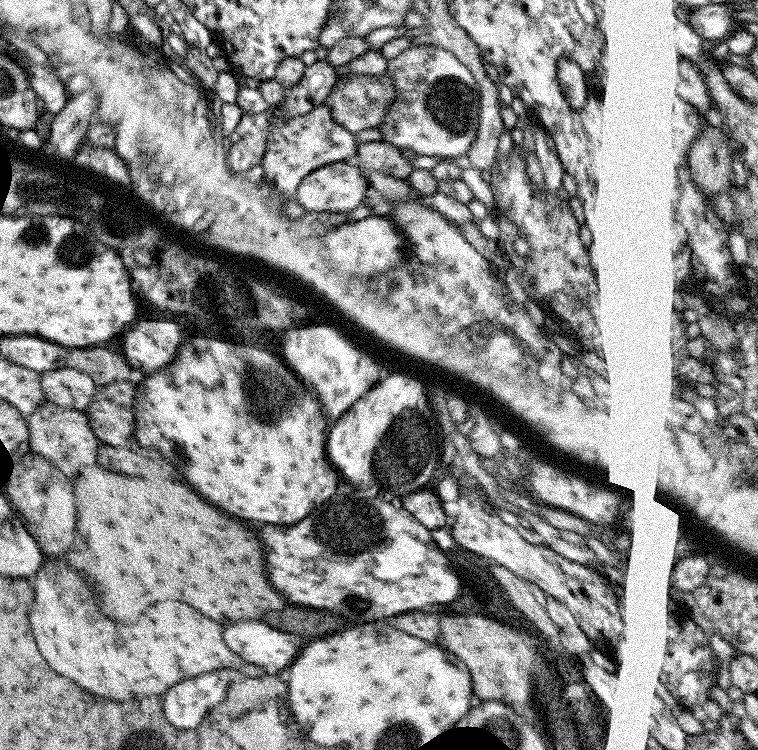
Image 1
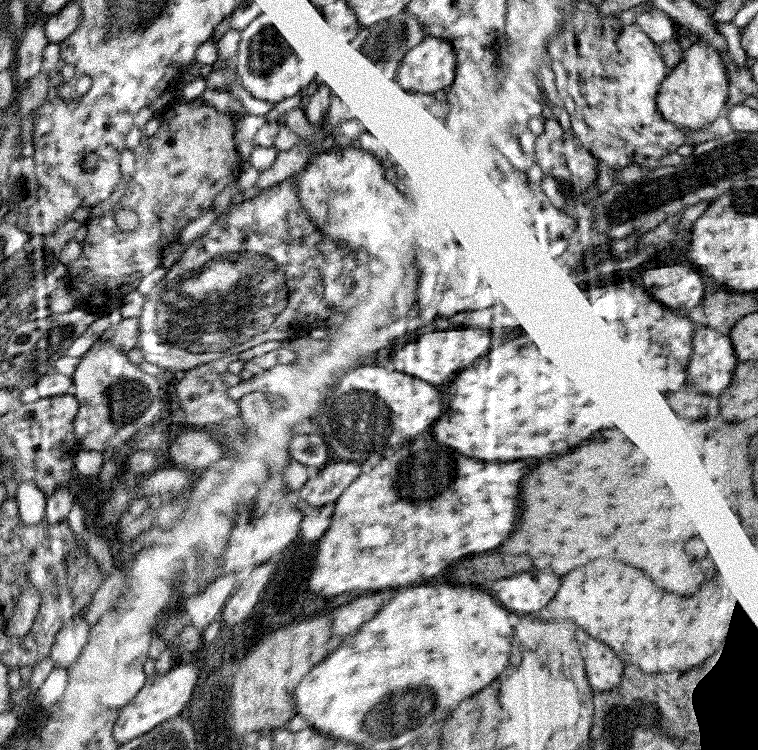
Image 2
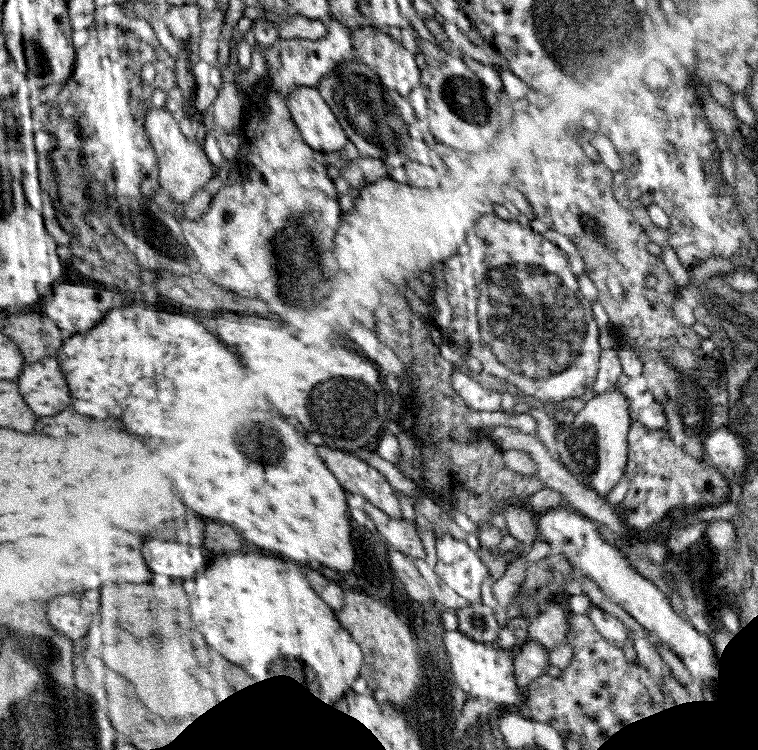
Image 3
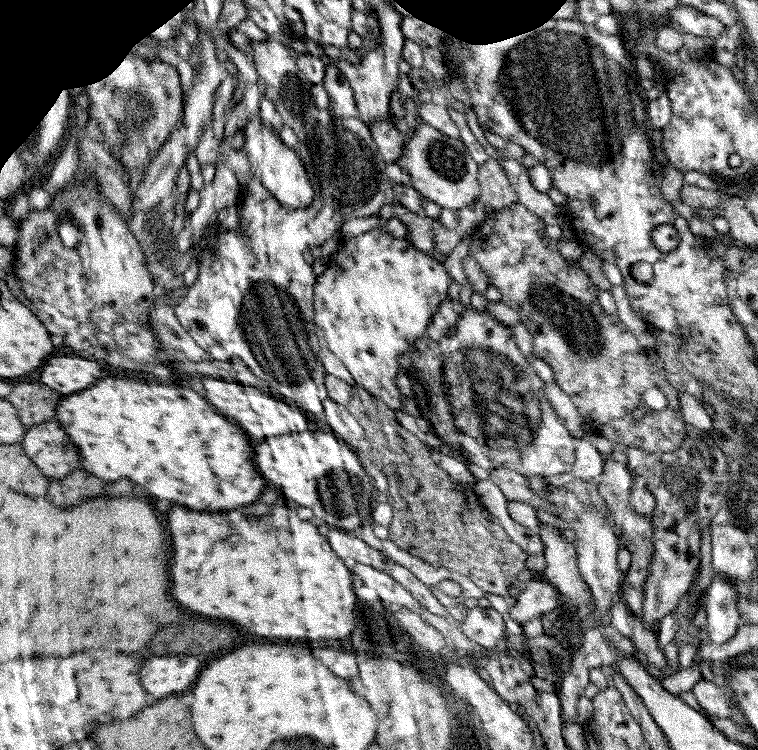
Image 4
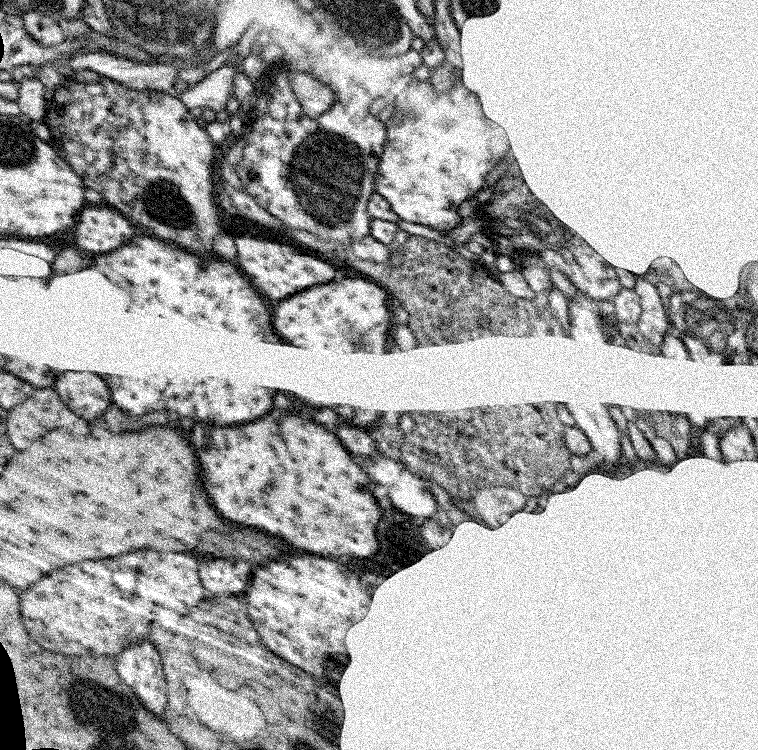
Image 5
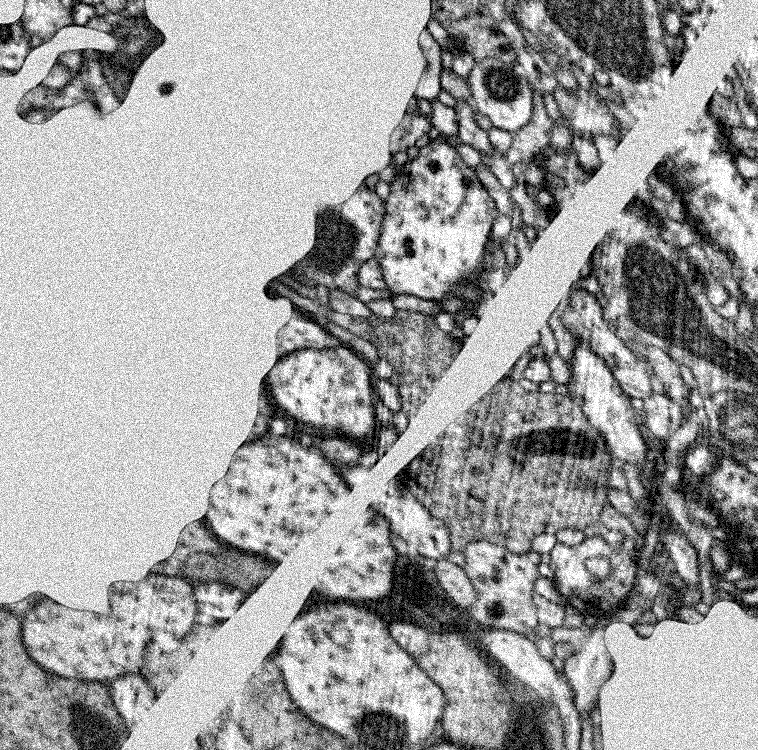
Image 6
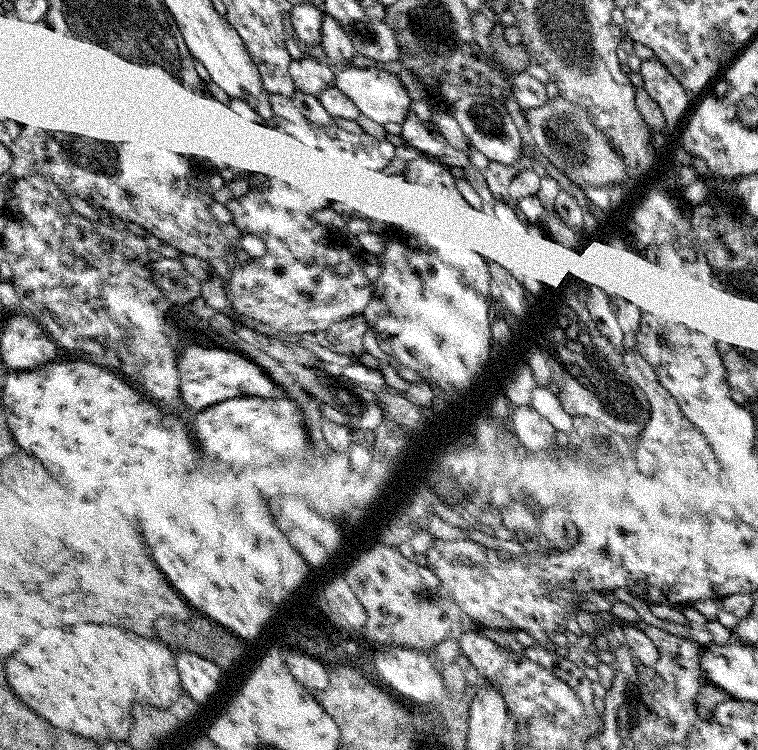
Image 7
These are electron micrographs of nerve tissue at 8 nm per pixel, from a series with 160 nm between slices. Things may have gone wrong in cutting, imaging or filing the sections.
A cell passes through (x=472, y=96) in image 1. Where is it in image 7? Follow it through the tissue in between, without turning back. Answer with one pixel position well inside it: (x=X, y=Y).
(x=489, y=127)

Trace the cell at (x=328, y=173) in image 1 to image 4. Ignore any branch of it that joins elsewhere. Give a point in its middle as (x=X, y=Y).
(x=282, y=172)

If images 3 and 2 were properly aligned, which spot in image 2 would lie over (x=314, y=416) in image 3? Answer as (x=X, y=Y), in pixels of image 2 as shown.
(x=388, y=434)

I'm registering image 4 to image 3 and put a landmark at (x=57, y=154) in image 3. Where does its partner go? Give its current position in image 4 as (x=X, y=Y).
(x=49, y=257)

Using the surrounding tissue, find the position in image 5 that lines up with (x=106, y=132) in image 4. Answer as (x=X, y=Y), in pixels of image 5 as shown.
(x=139, y=15)

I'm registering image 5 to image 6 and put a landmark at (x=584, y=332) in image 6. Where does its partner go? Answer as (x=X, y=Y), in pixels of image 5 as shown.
(x=557, y=226)

